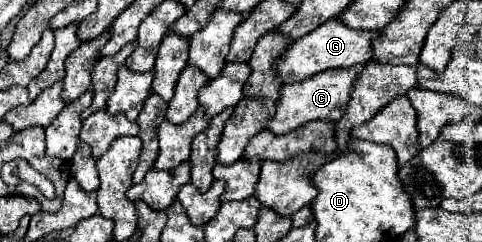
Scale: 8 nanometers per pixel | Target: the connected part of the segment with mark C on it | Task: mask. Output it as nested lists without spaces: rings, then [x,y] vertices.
[[[357,64],[345,70],[329,70],[315,74],[313,78],[307,78],[303,82],[285,84],[281,90],[281,100],[277,102],[277,114],[267,124],[267,130],[275,134],[289,134],[313,120],[339,120],[341,114],[345,114],[345,104],[349,104],[349,92],[353,90],[355,78],[359,78],[363,68],[365,64]]]

